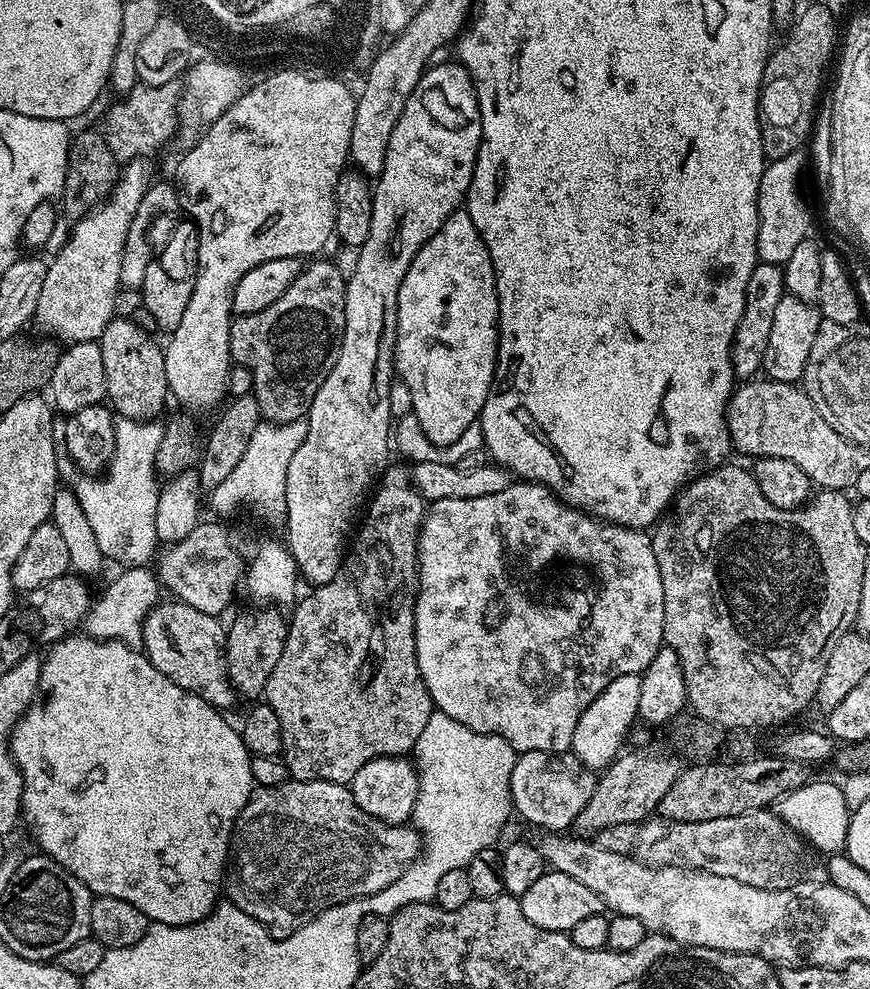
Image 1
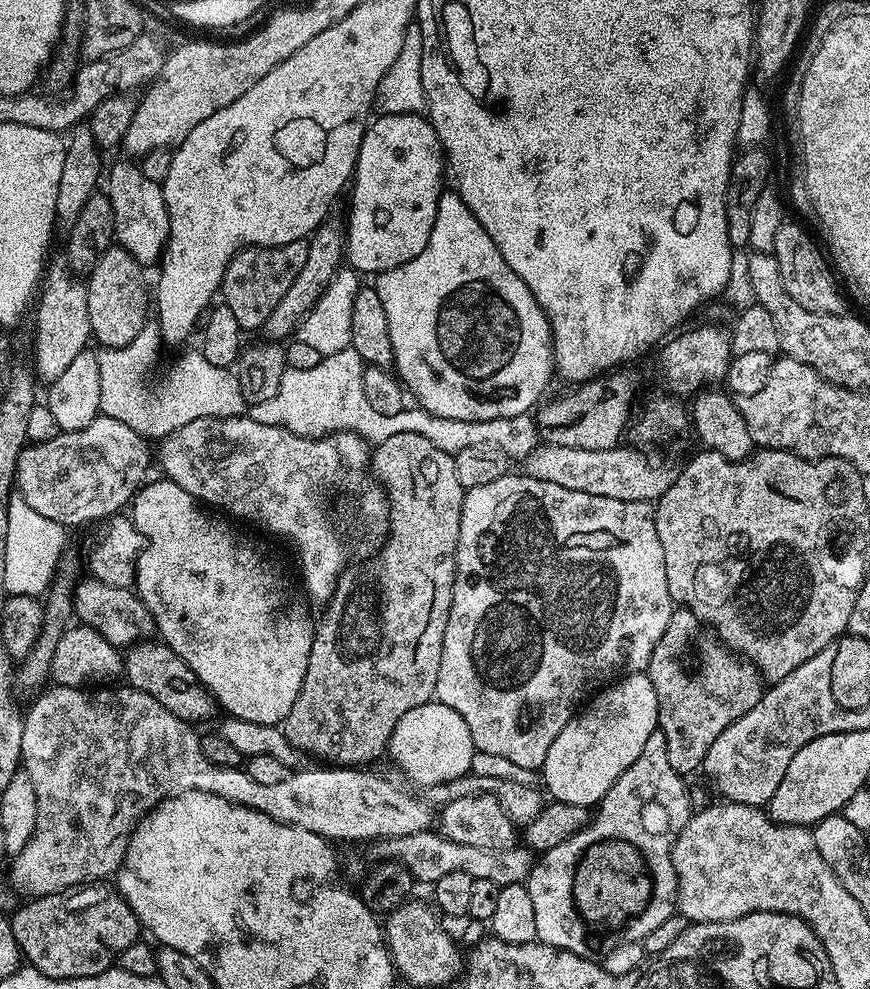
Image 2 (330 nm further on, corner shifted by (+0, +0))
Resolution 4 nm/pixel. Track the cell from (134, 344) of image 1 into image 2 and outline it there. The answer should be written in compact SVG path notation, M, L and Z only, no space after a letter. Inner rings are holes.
M125 248L103 249L86 276L90 330L95 343L103 348L122 348L138 338L138 330L150 318L150 288L144 285L145 269Z

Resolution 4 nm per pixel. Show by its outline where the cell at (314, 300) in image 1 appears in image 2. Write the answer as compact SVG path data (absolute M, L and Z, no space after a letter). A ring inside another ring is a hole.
M308 240L286 242L282 246L258 246L242 248L226 266L226 272L220 283L219 295L224 296L223 307L234 314L238 326L245 332L263 329L266 318L278 306L278 302L290 290L294 278L298 278L298 270L306 262Z

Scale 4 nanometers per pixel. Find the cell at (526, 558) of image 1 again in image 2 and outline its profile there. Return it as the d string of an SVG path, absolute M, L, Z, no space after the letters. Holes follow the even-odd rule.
M507 474L489 482L484 486L474 486L467 489L462 504L462 522L458 526L458 550L456 551L456 577L454 578L454 598L450 602L450 618L446 618L446 634L442 638L442 666L438 666L438 686L436 687L435 699L441 704L450 706L458 714L462 714L462 722L466 722L470 729L470 738L478 752L494 754L498 758L506 758L514 762L514 766L522 766L526 770L535 773L543 769L546 762L546 753L549 752L554 738L561 734L566 724L570 722L578 709L595 693L627 676L629 673L643 673L647 669L650 658L654 654L654 646L658 646L658 638L662 638L666 626L670 622L674 611L674 605L670 598L670 590L666 586L666 558L662 558L662 542L658 542L658 530L656 529L656 513L653 505L647 500L630 502L618 498L602 498L598 494L582 494L582 490L566 490L566 486L554 486L554 482L542 482L538 478L530 478L523 474Z

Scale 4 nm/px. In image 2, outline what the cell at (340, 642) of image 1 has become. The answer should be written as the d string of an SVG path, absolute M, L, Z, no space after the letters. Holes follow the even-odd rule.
M413 432L394 434L390 438L379 441L370 456L370 471L388 493L388 531L386 539L375 554L367 557L365 564L357 563L344 569L338 578L336 589L323 609L324 617L318 620L314 628L312 649L306 666L306 678L302 682L302 690L290 706L290 714L282 721L284 737L305 757L317 756L317 761L327 762L332 766L366 766L370 760L376 760L387 753L388 743L394 734L394 726L398 726L398 718L406 714L406 710L414 710L414 706L433 703L438 686L438 666L442 666L442 638L446 634L446 618L450 618L450 602L454 598L454 578L456 577L456 551L458 550L458 526L462 522L462 504L465 488L458 480L453 453L438 450L430 438Z

